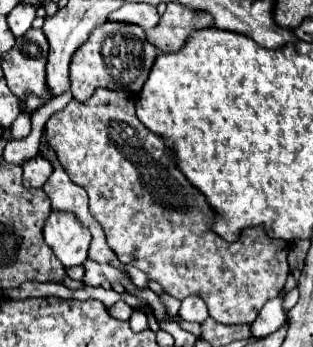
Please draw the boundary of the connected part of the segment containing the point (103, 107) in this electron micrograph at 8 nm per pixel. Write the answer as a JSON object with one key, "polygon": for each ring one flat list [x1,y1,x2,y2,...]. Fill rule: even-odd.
{"polygon":[[96,89,94,95,84,103,72,99,66,109,48,119,46,139,56,151,70,179,86,189,90,197,90,213,104,227,108,245,118,255,120,263,130,263,142,269,148,279,160,283,168,295,176,299,200,295,208,305,210,317,216,321,250,325,266,301,274,299,282,291,290,273,286,259,290,243,268,237,262,227,244,229,234,243,224,241,210,225,216,211,178,169,166,139,146,129,136,117,134,97,128,91]]}

